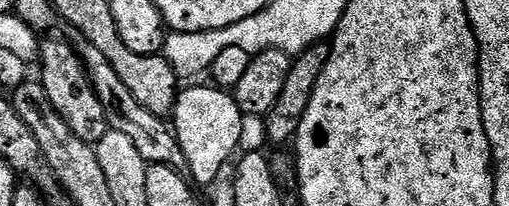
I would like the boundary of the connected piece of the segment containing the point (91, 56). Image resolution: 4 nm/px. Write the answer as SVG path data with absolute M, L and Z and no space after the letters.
M77 36L74 44L80 58L84 60L88 78L92 80L98 99L102 99L109 129L122 131L122 135L127 135L134 142L134 147L138 147L138 155L142 155L142 159L149 165L168 165L172 169L187 170L188 160L171 124L165 118L146 111L146 107L142 107L142 103L138 103L134 95L130 95L130 90L126 88L126 83L122 83L118 71L110 67L110 59L106 59L106 55L102 55L102 51L94 47L94 43L90 43L85 37Z

